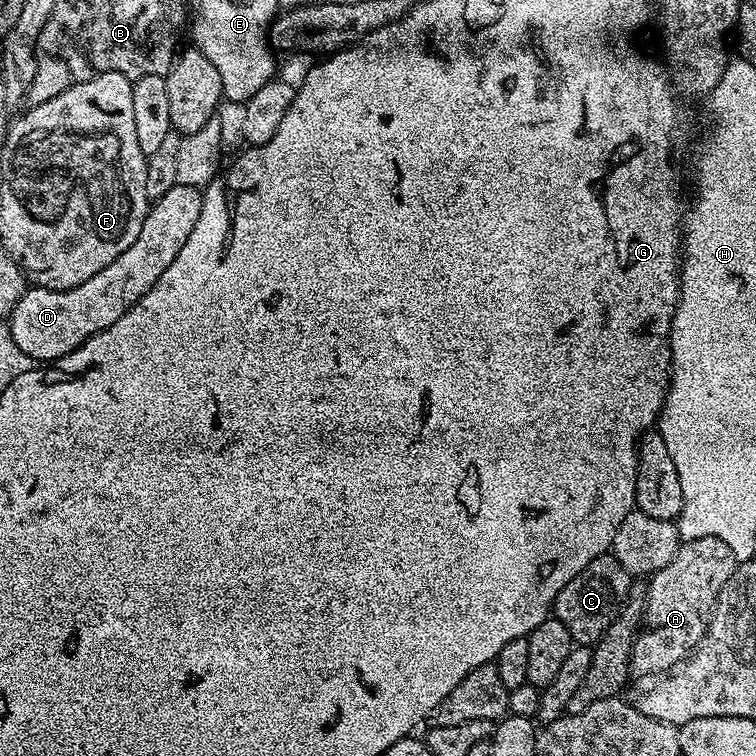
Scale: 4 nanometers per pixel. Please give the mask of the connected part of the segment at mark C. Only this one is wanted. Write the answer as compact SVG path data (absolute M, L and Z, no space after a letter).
M605 554L594 558L574 578L570 578L562 590L558 590L554 601L555 619L560 620L566 630L570 630L577 645L595 645L628 599L633 583L633 577L616 556Z

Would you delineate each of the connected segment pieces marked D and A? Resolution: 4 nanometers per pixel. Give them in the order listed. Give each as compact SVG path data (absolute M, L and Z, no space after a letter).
M176 183L149 207L138 238L94 278L64 292L29 287L10 317L12 337L21 350L34 362L55 362L69 356L94 334L114 326L166 274L166 266L178 258L178 250L186 246L186 238L190 238L190 230L202 214L203 201L201 189Z
M707 536L706 538L694 538L685 540L676 549L674 558L666 562L658 571L651 573L649 582L646 584L646 595L644 597L644 618L643 627L648 627L648 632L641 631L637 635L632 647L631 671L640 676L652 676L657 674L667 674L673 668L679 668L689 656L695 652L700 645L700 639L708 630L710 613L715 605L716 596L720 593L720 588L734 574L737 566L736 555L726 542L717 536Z

